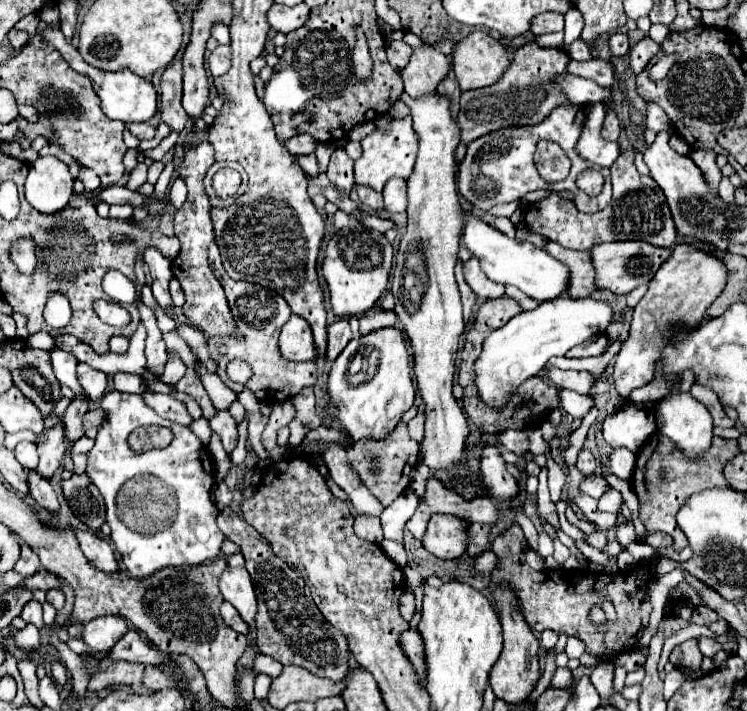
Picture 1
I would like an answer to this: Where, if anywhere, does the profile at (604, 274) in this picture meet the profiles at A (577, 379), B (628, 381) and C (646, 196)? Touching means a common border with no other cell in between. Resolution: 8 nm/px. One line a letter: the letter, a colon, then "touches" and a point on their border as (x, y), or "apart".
A: apart
B: touches (659, 266)
C: touches (634, 240)

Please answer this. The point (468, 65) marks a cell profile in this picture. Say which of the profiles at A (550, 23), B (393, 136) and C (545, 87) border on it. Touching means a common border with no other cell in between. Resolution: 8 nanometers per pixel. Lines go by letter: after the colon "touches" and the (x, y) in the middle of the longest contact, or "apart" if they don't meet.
A: apart
B: apart
C: touches (493, 82)

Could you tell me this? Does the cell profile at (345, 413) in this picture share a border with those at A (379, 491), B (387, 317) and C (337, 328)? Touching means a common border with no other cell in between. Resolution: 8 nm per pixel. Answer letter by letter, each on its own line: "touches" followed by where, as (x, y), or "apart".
A: touches (374, 439)
B: touches (379, 328)
C: touches (341, 350)

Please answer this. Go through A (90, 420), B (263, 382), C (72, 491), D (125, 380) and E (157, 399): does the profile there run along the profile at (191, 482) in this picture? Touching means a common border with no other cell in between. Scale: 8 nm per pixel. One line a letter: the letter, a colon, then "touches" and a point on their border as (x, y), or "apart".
A: touches (104, 414)
B: apart
C: touches (98, 492)
D: touches (127, 392)
E: touches (159, 414)

